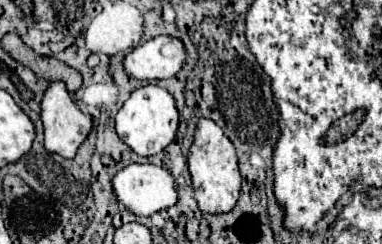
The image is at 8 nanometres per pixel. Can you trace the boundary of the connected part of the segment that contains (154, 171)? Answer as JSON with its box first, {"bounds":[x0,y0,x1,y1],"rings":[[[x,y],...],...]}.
{"bounds":[112,164,178,216],"rings":[[[130,164],[112,178],[112,186],[118,200],[138,216],[152,216],[178,202],[178,188],[174,174],[164,166],[156,166],[156,164]]]}

